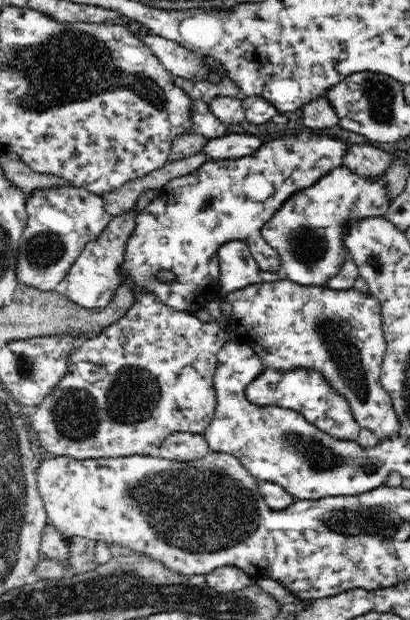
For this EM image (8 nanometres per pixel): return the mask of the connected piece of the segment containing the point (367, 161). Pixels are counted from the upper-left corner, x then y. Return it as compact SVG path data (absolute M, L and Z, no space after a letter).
M360 143L347 145L343 165L355 170L361 177L378 177L384 175L391 165L393 155L381 148Z

